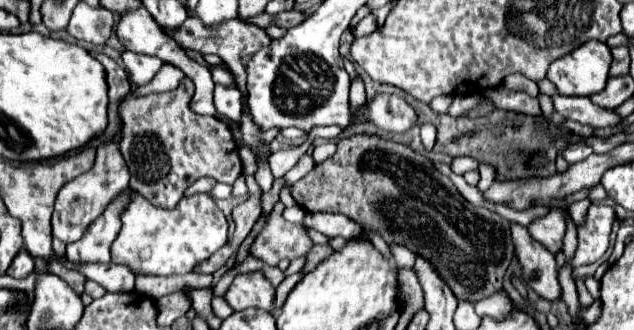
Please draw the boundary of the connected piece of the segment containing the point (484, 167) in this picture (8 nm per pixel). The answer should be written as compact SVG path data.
M480 164L479 168L480 180L477 188L481 192L485 192L494 183L496 172L489 164Z

